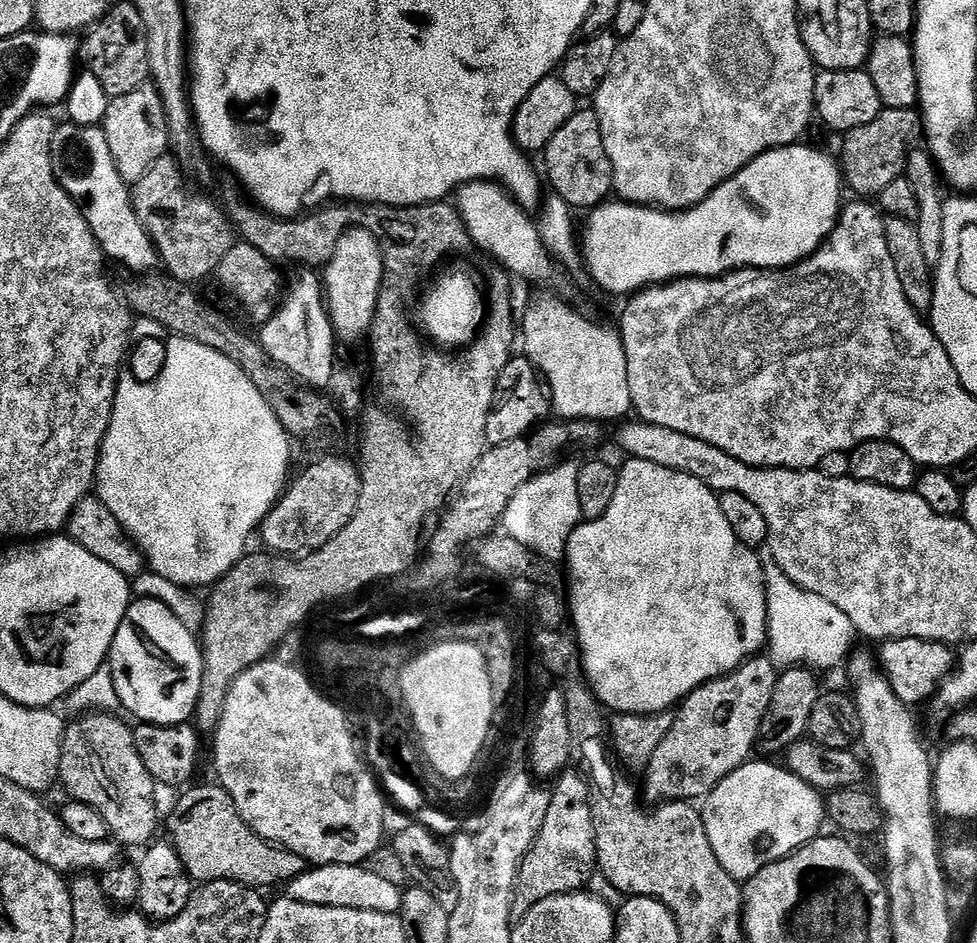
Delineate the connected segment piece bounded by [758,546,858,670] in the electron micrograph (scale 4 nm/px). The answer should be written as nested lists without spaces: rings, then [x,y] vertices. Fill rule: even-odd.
[[[767,546],[759,549],[760,565],[764,568],[764,585],[766,586],[766,602],[768,603],[768,639],[766,655],[777,670],[799,668],[801,666],[819,670],[818,668],[836,668],[848,660],[853,651],[852,639],[858,633],[834,602],[826,602],[818,594],[810,590],[802,590],[774,562],[774,554]]]

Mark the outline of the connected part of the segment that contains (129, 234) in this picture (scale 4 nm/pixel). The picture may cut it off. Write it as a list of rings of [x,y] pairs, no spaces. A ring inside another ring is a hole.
[[[65,123],[57,127],[52,147],[60,184],[84,209],[90,230],[109,261],[125,264],[136,272],[132,274],[151,273],[158,264],[156,247],[136,216],[130,186],[118,174],[118,166],[114,166],[114,154],[110,154],[110,142],[106,142],[103,127]]]

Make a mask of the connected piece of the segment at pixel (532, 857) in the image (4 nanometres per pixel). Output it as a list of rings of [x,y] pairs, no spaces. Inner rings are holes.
[[[565,770],[555,777],[554,785],[551,789],[552,797],[550,798],[550,810],[546,810],[546,822],[542,822],[542,830],[538,830],[538,838],[534,838],[534,842],[530,846],[530,850],[524,855],[524,861],[520,864],[520,873],[516,879],[516,893],[512,899],[512,918],[513,921],[518,922],[522,918],[526,918],[526,914],[530,914],[530,910],[534,906],[538,906],[538,902],[542,902],[546,898],[554,898],[555,896],[561,896],[562,894],[570,894],[571,892],[579,892],[585,887],[584,884],[593,875],[597,875],[598,869],[596,866],[596,835],[594,834],[594,817],[591,814],[591,790],[589,788],[589,781],[586,779],[583,771],[577,770]]]

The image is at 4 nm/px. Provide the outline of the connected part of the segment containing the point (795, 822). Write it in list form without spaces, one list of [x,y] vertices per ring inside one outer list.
[[[751,760],[739,767],[734,774],[728,775],[714,788],[714,790],[704,798],[701,803],[701,816],[703,818],[703,826],[706,827],[707,838],[710,841],[710,846],[714,849],[715,857],[718,858],[718,862],[722,863],[723,869],[727,873],[731,874],[738,882],[747,882],[754,874],[758,874],[760,869],[764,869],[766,866],[773,864],[774,861],[781,860],[782,858],[794,853],[802,845],[806,845],[812,839],[815,839],[821,833],[822,824],[826,822],[826,802],[823,795],[817,791],[816,788],[811,787],[806,782],[802,782],[800,778],[789,771],[787,767],[778,764],[770,764],[768,760],[760,760],[764,762],[758,762],[758,760]]]

